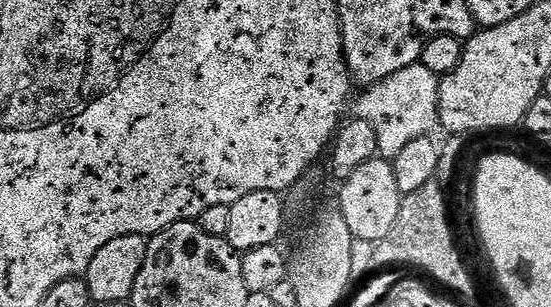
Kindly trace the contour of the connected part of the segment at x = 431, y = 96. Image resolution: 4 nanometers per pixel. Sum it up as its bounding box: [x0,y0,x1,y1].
[357,61,439,161]

